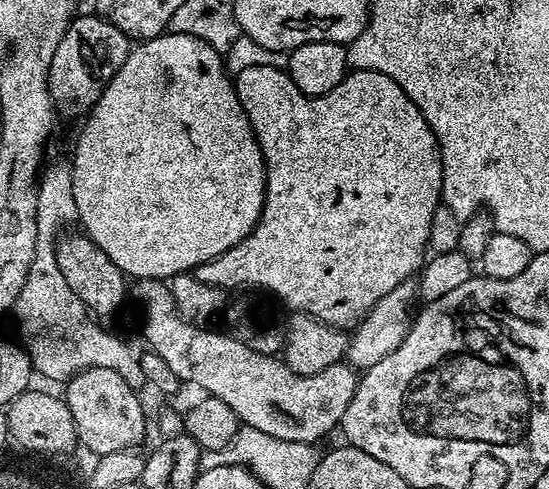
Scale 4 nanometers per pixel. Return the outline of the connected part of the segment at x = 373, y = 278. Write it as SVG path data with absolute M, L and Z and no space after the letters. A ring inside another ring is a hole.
M274 66L260 68L244 68L244 72L233 75L234 91L244 108L254 130L254 138L260 144L262 158L266 162L266 199L262 202L262 211L252 232L240 244L228 248L220 256L200 264L192 272L196 280L204 284L212 284L219 288L226 286L267 286L282 302L287 302L298 314L308 314L317 322L339 328L353 328L362 321L363 316L380 300L380 296L388 296L392 288L411 281L421 271L427 257L429 244L429 228L433 213L442 202L442 153L438 147L436 136L424 120L420 108L408 100L404 88L396 84L388 76L375 70L350 70L346 77L332 88L332 92L309 98L302 94L296 84L292 84L286 70L278 70Z

